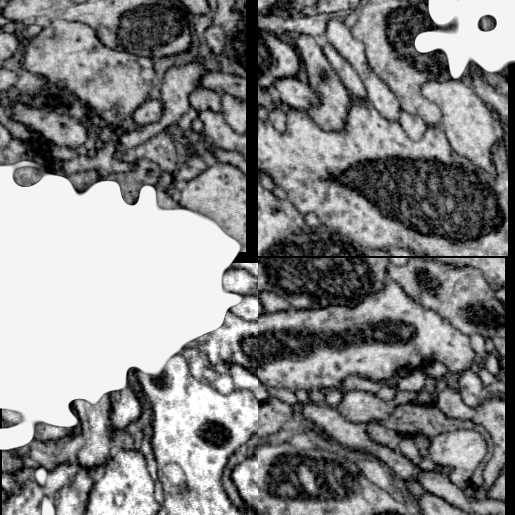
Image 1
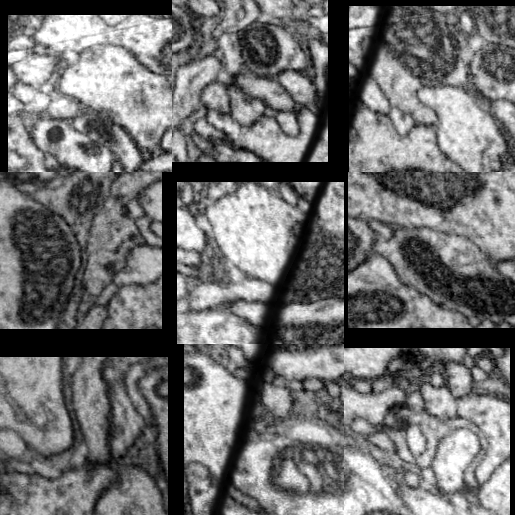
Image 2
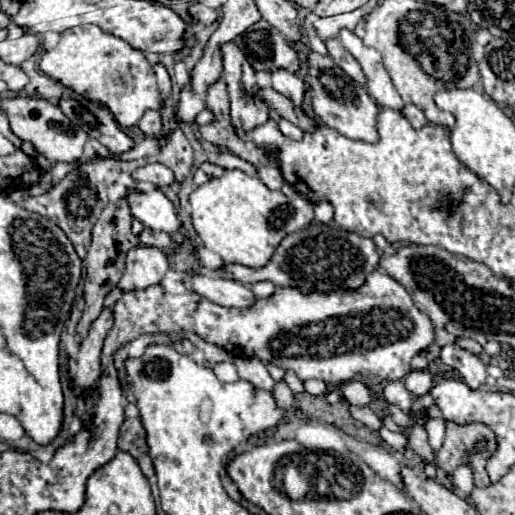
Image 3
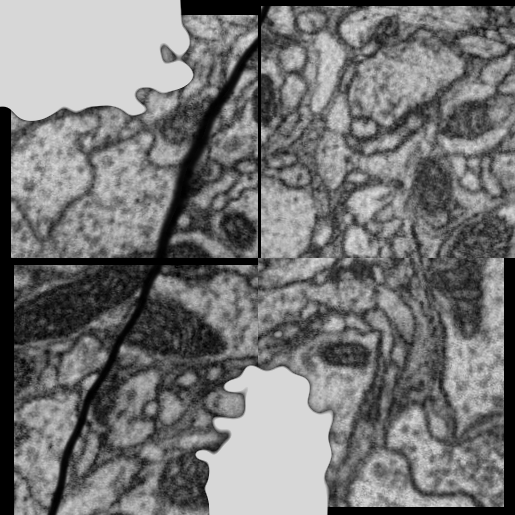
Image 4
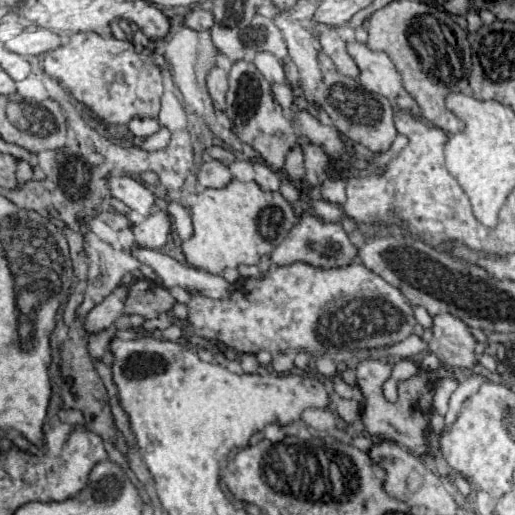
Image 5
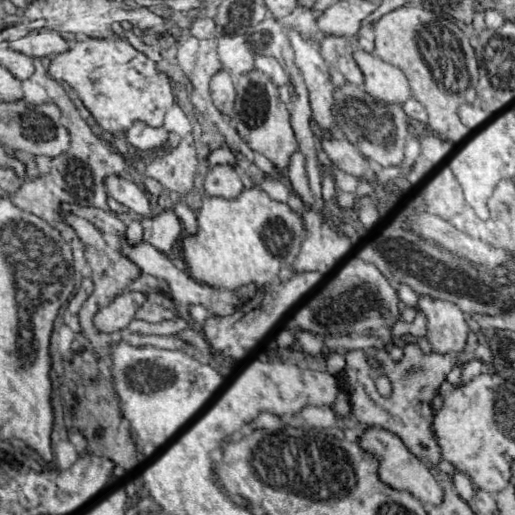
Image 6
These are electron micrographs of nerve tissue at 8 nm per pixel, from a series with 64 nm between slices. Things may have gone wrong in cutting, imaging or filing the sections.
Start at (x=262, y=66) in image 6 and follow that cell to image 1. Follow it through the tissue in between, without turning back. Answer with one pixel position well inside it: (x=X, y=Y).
(x=299, y=96)

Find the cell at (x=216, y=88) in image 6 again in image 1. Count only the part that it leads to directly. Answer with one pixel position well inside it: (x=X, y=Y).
(x=200, y=100)

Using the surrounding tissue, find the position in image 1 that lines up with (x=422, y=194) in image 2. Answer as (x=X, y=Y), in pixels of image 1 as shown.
(x=432, y=215)

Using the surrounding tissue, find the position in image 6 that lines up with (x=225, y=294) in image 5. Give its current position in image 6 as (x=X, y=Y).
(x=239, y=310)

